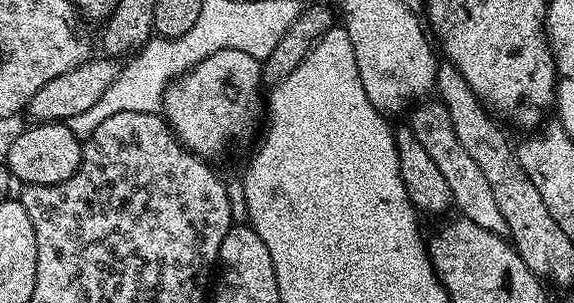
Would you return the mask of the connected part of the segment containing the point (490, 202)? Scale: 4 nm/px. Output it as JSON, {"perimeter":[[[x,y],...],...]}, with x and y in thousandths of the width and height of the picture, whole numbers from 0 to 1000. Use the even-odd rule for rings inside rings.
{"perimeter":[[[747,327],[728,343],[711,386],[709,422],[720,436],[723,459],[730,459],[730,472],[737,472],[739,492],[786,614],[794,700],[821,723],[821,736],[834,736],[834,749],[847,762],[880,782],[887,762],[883,723],[876,723],[876,706],[869,700],[862,644],[855,644],[855,614],[848,607],[848,591],[841,591],[841,564],[834,564],[834,538],[828,538],[828,525],[821,525],[814,498],[807,498],[807,472],[800,472],[800,446],[793,446],[793,419],[786,413],[786,380],[779,380],[779,353],[767,330]]]}

